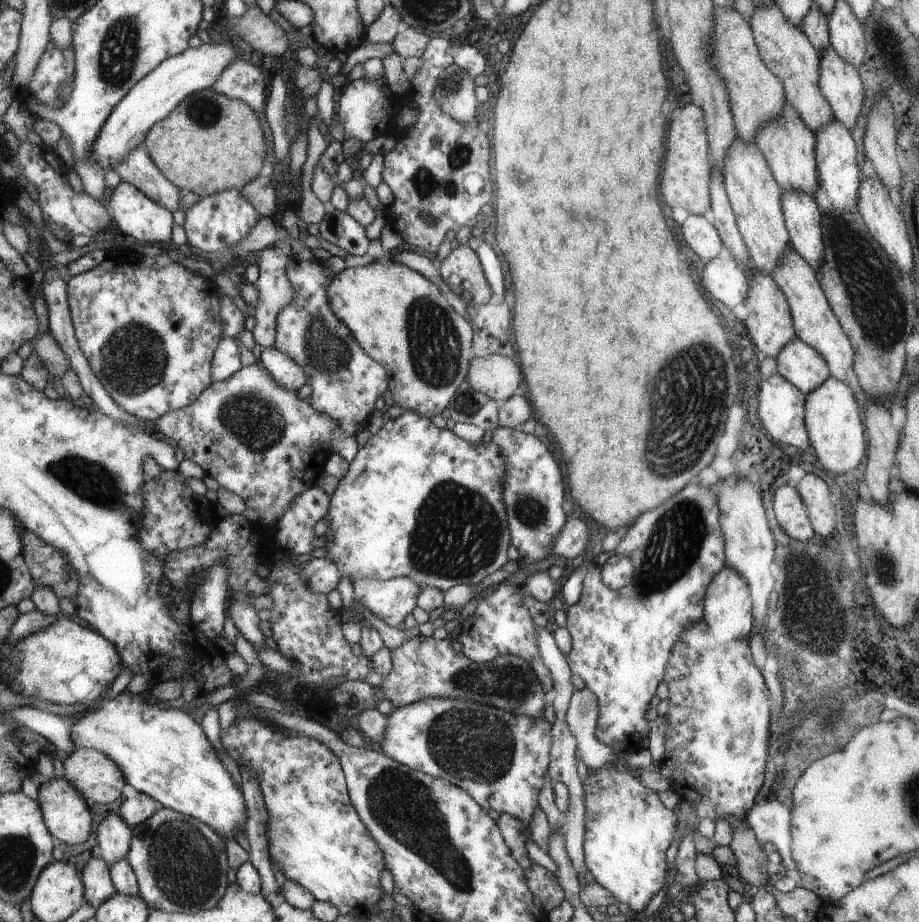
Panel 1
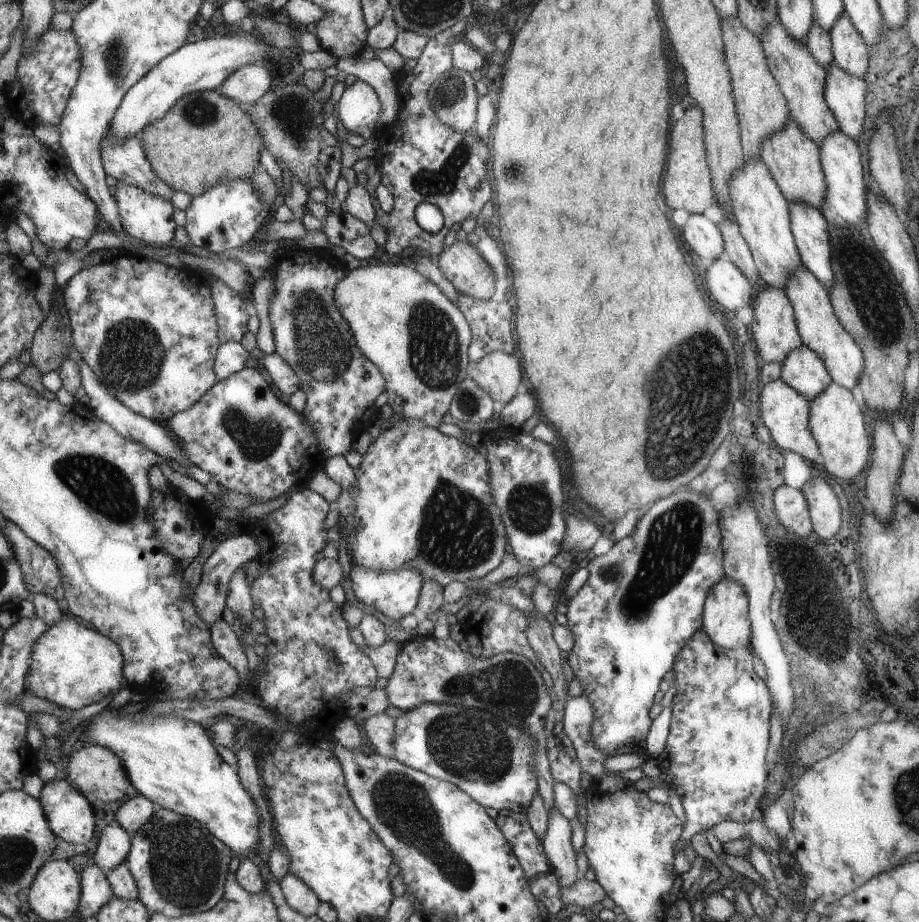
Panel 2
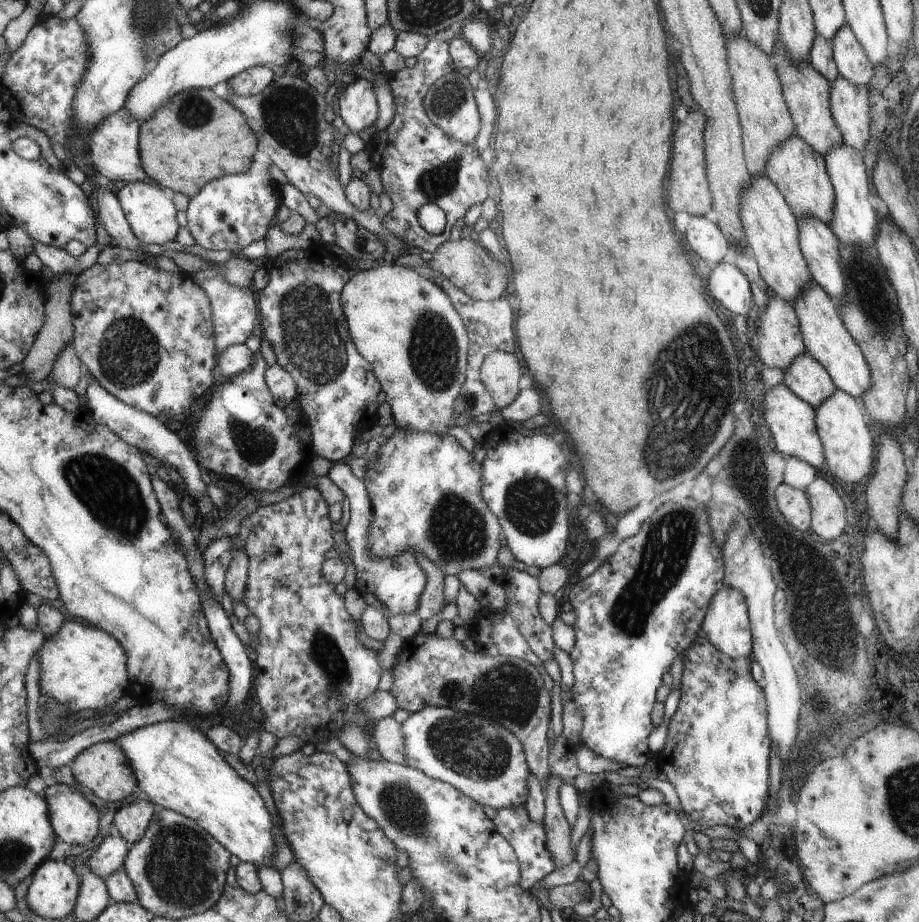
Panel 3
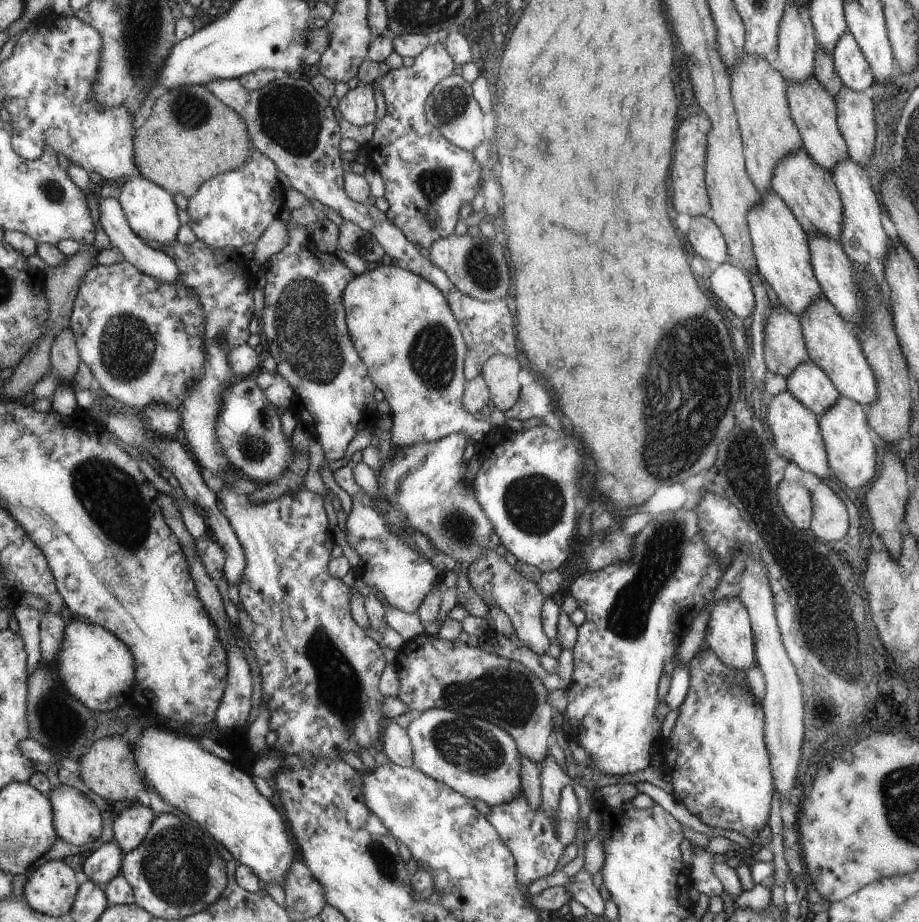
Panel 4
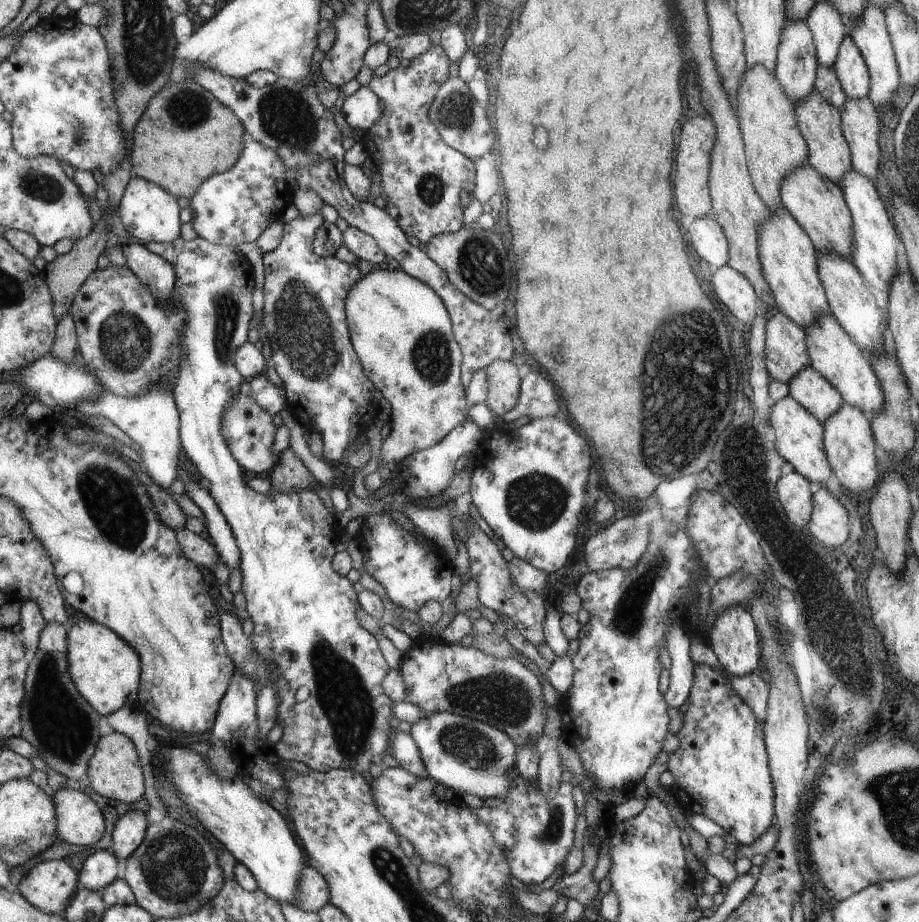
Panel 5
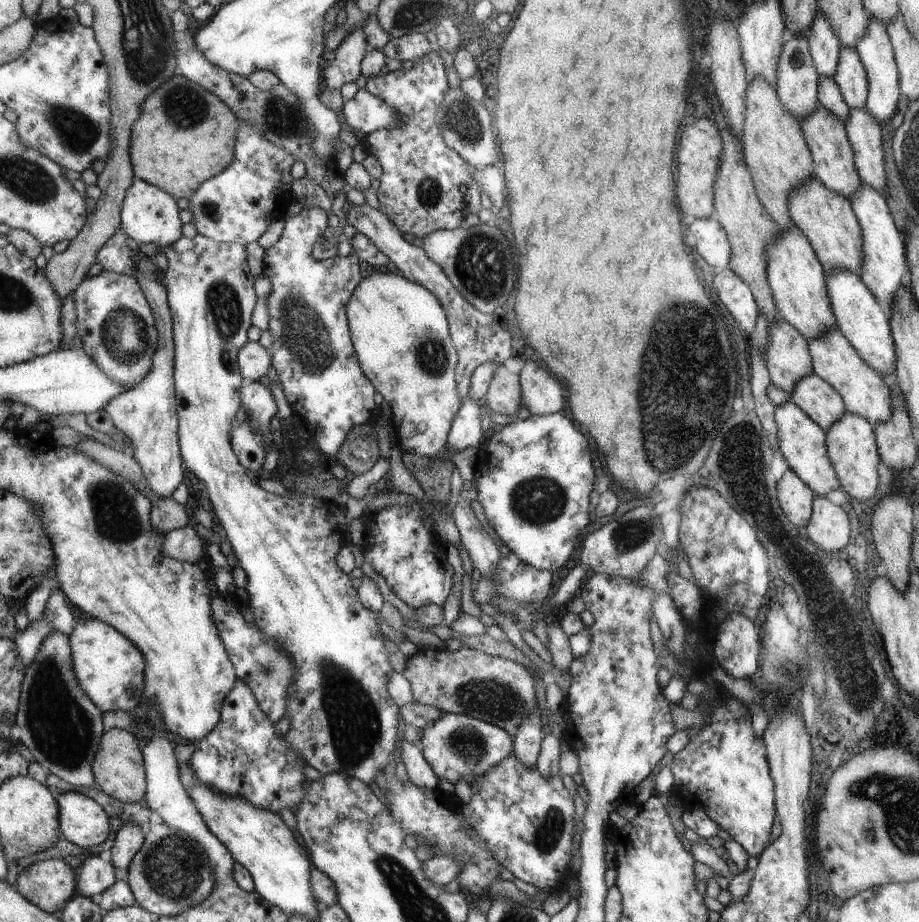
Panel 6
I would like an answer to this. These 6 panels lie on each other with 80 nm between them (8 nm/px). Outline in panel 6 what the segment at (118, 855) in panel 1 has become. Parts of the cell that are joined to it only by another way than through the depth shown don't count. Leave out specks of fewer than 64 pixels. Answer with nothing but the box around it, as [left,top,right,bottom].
[79,854,120,899]

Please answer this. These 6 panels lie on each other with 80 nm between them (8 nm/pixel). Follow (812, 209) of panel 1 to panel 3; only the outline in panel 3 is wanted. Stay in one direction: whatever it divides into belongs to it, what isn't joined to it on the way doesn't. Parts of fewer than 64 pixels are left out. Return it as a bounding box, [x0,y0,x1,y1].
[797,217,846,303]

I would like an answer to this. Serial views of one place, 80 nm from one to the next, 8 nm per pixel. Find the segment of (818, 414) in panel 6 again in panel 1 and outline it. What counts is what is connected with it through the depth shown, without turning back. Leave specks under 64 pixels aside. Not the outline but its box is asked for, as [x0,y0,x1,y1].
[775,338,830,394]

